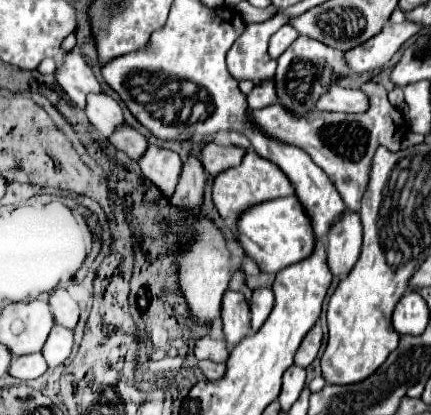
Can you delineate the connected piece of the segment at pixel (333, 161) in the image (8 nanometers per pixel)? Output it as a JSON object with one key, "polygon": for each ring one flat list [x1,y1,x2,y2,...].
{"polygon":[[368,81,362,85,362,91,366,91,370,97,370,109,364,115,340,115,314,109,304,115,304,119,296,119,296,115,288,115,280,103,248,111,248,121,266,137,306,151,336,185,344,203,348,203,348,209,354,213,360,211,360,201,368,187,372,157,376,149,386,147,388,151,400,151,402,137,406,135,406,119,396,107,390,105,386,89,374,81]]}

